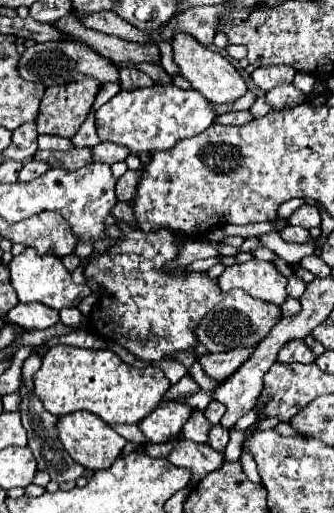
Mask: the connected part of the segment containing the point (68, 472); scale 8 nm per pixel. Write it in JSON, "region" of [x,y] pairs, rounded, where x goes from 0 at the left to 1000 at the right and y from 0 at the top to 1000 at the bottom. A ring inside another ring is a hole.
{"region":[[[63,743],[63,754],[57,754],[57,770],[63,770],[63,789],[57,789],[57,809],[63,809],[63,821],[69,821],[69,832],[81,840],[81,852],[87,852],[87,875],[99,879],[105,895],[111,895],[111,914],[117,918],[141,918],[153,926],[159,938],[171,942],[189,942],[189,938],[225,938],[249,926],[249,910],[237,903],[225,903],[207,883],[195,879],[195,871],[183,867],[183,860],[171,856],[171,821],[177,813],[147,805],[123,778],[105,770],[105,766],[87,766],[87,758],[75,754],[75,747]]]}

